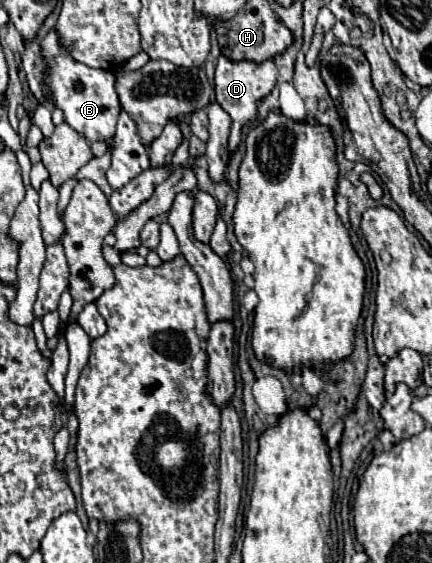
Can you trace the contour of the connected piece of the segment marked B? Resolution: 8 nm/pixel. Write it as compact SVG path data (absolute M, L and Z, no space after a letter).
M51 31L43 39L43 57L45 65L49 69L49 77L45 79L51 95L53 95L53 105L63 109L65 121L87 141L107 141L115 133L117 117L121 113L121 105L115 93L115 77L111 71L105 69L93 69L87 65L81 65L73 61L67 51L59 45L59 37L55 31Z

